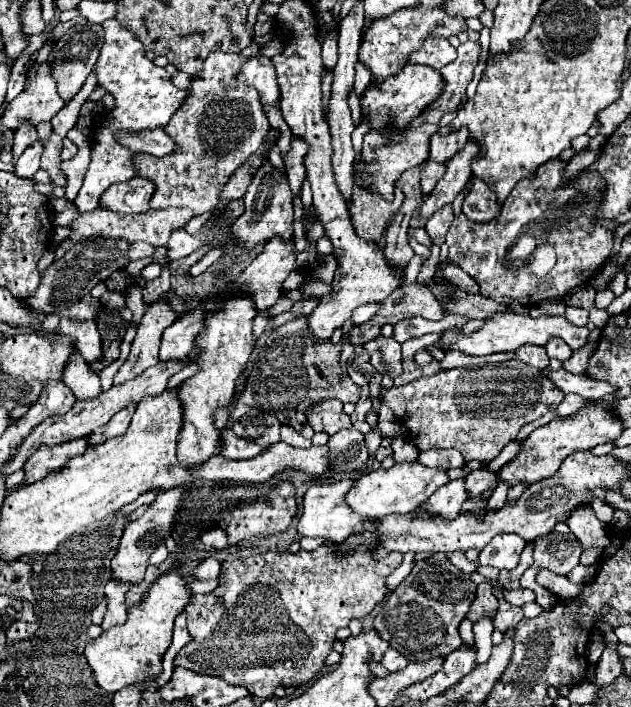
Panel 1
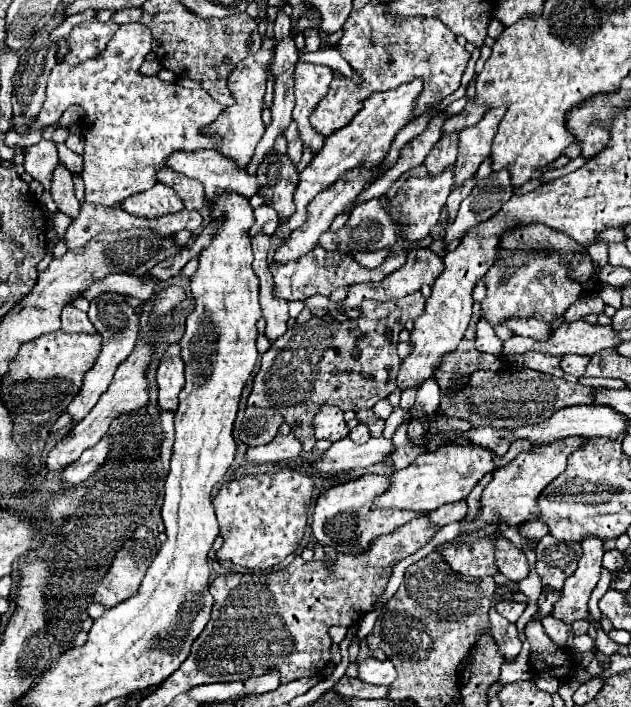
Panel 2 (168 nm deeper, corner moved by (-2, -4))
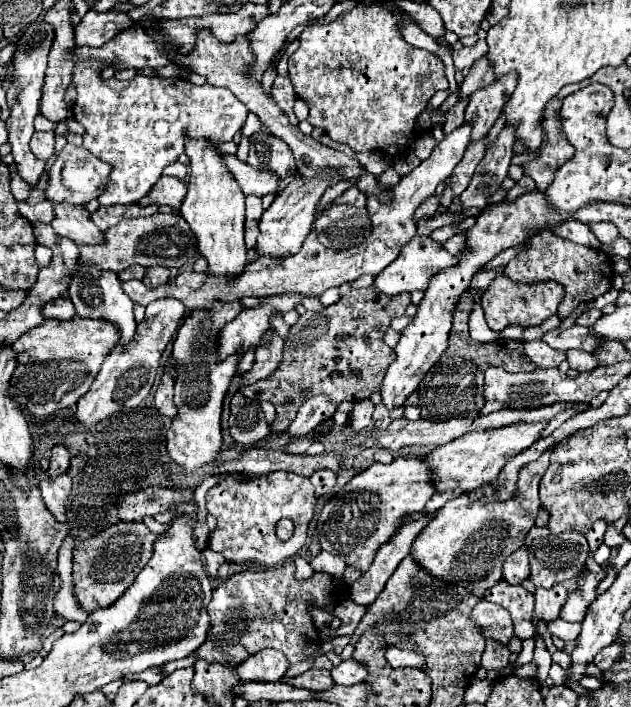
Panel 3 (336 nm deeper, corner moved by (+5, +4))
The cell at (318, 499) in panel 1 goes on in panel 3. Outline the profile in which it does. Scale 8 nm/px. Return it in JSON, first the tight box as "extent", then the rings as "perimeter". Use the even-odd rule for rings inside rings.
{"extent":[316,454,434,572],"perimeter":[[[404,454],[390,464],[374,462],[346,484],[346,492],[338,492],[322,506],[316,522],[320,546],[326,552],[338,554],[346,564],[366,572],[378,546],[398,530],[406,516],[422,514],[432,496],[434,488],[430,484],[430,472],[420,454],[418,458],[414,454]]]}

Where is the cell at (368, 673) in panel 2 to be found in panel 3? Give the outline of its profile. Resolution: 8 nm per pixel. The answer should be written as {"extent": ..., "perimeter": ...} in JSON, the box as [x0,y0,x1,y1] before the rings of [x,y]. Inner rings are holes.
{"extent":[332,658,368,686],"perimeter":[[[354,658],[344,660],[342,664],[338,664],[338,666],[332,668],[332,680],[336,684],[344,684],[344,686],[352,686],[352,684],[364,682],[366,676],[368,676],[366,666],[358,664]]]}

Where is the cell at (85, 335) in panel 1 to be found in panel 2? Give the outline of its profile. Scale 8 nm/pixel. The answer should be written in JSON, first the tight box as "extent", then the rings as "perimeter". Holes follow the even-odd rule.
{"extent":[61,304,95,332],"perimeter":[[[67,304],[61,312],[61,330],[65,330],[65,332],[95,332],[93,324],[87,318],[87,312],[81,312],[71,304]]]}

